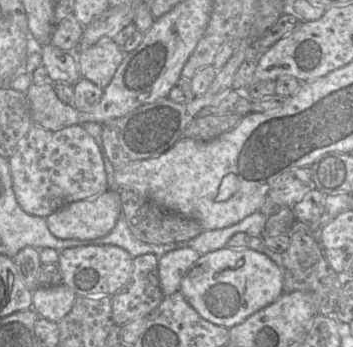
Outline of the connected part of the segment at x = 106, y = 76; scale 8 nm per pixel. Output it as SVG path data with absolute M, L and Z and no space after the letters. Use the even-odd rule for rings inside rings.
M102 38L96 44L78 52L81 78L104 89L111 82L124 55L122 48L111 38Z

